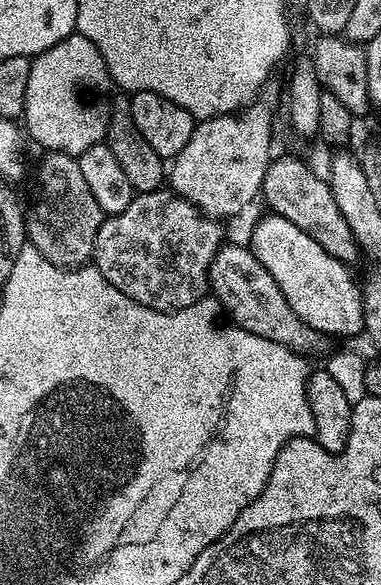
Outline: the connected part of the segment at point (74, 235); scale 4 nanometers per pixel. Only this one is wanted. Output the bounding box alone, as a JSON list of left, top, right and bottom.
[27,152,105,268]

